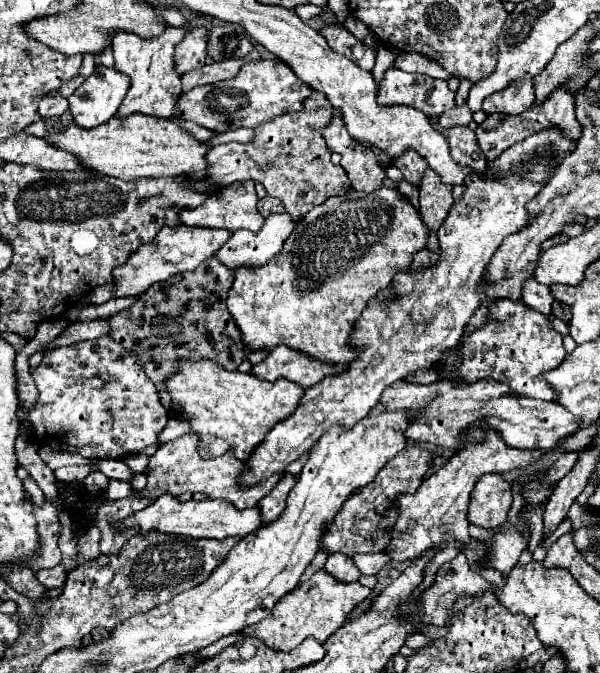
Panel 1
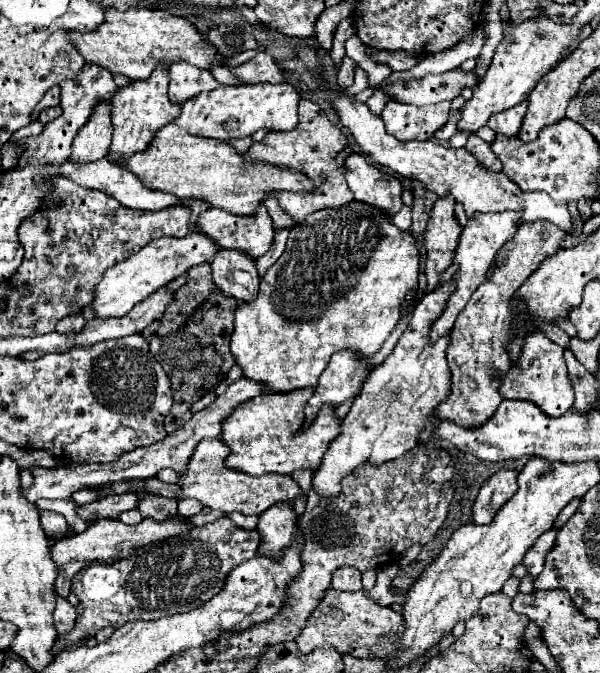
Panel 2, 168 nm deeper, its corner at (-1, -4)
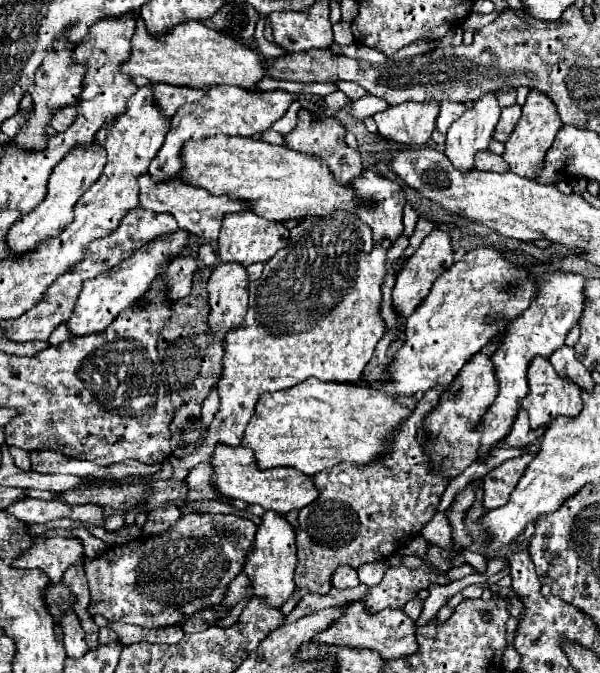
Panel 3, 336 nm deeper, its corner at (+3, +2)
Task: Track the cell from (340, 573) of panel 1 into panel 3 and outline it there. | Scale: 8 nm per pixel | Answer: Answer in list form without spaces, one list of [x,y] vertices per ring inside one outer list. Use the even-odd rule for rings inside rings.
[[[340,566],[336,568],[336,574],[332,574],[332,586],[334,588],[354,588],[358,586],[360,580],[358,580],[358,574],[352,566]]]

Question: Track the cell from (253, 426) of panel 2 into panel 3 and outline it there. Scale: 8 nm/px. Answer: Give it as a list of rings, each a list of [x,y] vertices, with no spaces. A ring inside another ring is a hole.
[[[308,378],[294,388],[264,394],[258,400],[256,414],[248,422],[242,446],[254,450],[262,470],[292,466],[314,476],[340,462],[368,466],[390,448],[396,430],[408,414],[410,408],[388,398],[388,394],[376,394],[376,390],[368,386]]]

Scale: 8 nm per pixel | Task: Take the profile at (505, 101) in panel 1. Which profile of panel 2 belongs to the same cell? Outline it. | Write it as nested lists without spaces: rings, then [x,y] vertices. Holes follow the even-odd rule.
[[[520,102],[504,112],[498,112],[496,116],[492,116],[488,120],[488,126],[496,132],[496,134],[504,134],[504,136],[516,136],[520,132],[520,124],[526,116],[526,108],[528,108],[528,102]]]

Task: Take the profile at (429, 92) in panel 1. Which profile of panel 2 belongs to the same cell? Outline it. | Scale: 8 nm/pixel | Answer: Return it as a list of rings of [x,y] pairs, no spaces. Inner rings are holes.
[[[388,100],[380,116],[386,130],[398,140],[430,140],[434,132],[448,122],[450,102],[446,100],[432,106],[414,106]]]

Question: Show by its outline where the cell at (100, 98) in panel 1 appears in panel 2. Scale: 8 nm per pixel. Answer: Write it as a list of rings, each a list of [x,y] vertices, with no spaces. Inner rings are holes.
[[[100,100],[96,104],[96,112],[92,112],[92,120],[80,128],[72,146],[72,160],[74,162],[92,162],[100,160],[108,154],[112,140],[112,102]]]

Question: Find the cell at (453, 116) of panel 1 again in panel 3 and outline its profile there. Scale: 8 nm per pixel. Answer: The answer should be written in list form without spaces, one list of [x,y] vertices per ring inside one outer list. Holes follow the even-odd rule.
[[[442,102],[440,104],[440,114],[438,114],[438,120],[436,120],[436,128],[446,134],[450,124],[462,116],[462,112],[466,110],[464,104],[458,104],[458,102]]]

